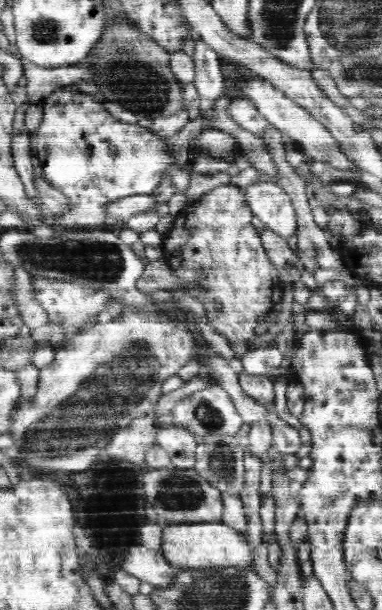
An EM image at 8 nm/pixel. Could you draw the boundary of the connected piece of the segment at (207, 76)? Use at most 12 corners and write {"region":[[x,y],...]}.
{"region":[[196,37],[193,84],[200,117],[210,117],[225,95],[218,53]]}

